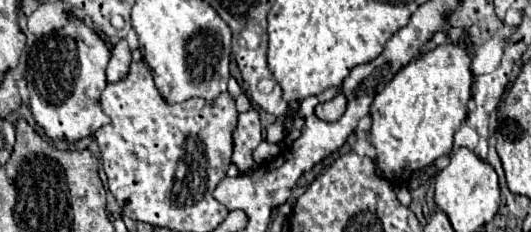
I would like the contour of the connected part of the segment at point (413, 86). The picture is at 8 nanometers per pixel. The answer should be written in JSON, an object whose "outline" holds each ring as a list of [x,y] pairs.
{"outline":[[[464,31],[458,43],[444,43],[402,67],[372,103],[370,143],[378,153],[378,167],[386,179],[416,173],[436,157],[452,153],[454,133],[466,119],[472,97],[470,35]]]}

